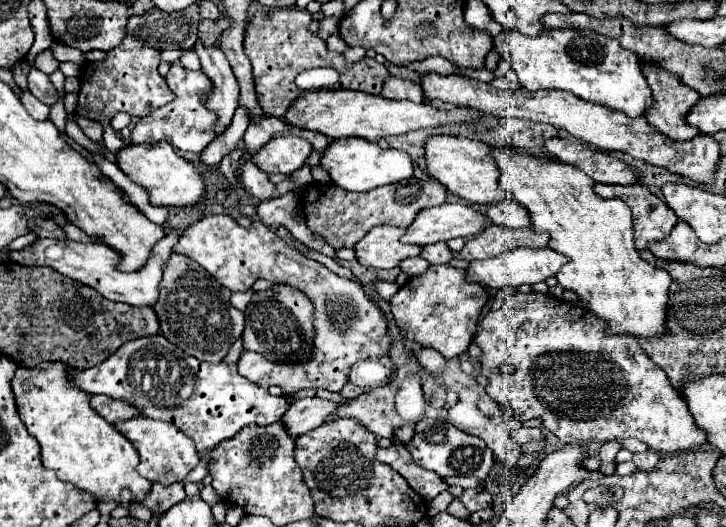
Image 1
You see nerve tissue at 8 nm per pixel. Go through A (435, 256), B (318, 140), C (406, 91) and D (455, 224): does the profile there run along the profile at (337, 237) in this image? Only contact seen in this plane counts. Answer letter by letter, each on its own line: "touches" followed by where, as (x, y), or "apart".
A: apart
B: apart
C: apart
D: touches (424, 209)

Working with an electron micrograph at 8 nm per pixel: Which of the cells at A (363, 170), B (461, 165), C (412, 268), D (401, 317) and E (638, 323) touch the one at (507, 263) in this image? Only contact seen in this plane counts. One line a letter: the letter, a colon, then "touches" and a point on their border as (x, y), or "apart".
A: apart
B: apart
C: apart
D: touches (474, 283)
E: touches (562, 254)

